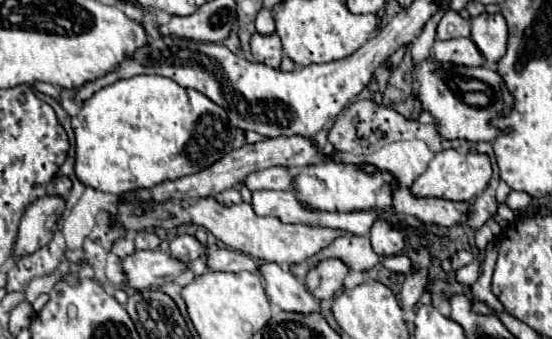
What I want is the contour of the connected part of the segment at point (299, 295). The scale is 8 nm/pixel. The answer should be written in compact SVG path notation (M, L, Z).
M264 263L260 273L266 281L266 293L272 303L290 313L322 313L320 303L306 291L306 287L288 271L276 263Z

